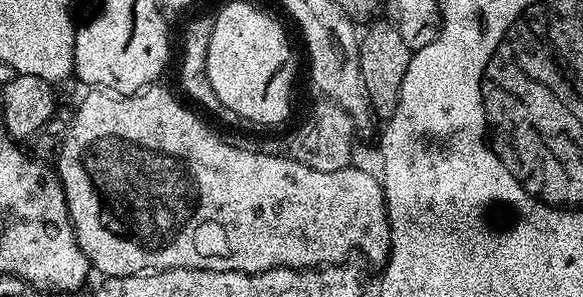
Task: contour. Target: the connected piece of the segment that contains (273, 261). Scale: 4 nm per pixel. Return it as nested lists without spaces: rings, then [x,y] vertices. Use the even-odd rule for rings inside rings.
[[[161,86],[141,88],[139,92],[121,94],[107,90],[88,90],[84,101],[76,108],[76,117],[71,117],[68,131],[60,142],[60,151],[54,167],[66,194],[68,213],[76,231],[76,244],[86,254],[89,265],[101,273],[101,277],[139,276],[149,270],[166,268],[197,268],[215,272],[265,272],[275,268],[327,268],[329,264],[342,264],[351,252],[360,251],[372,264],[388,263],[392,249],[392,227],[388,221],[388,201],[384,199],[384,186],[364,168],[349,166],[342,170],[310,170],[291,156],[267,156],[230,146],[223,135],[211,132],[187,103],[179,104]]]

